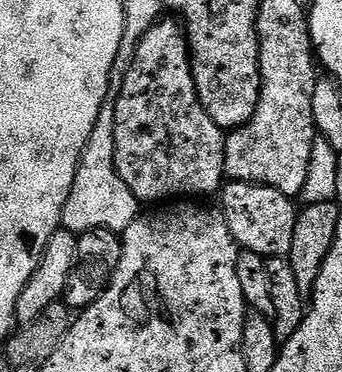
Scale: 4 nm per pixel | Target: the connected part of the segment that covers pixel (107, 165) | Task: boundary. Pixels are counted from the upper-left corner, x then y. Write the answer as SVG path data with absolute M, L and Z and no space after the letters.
M113 97L103 101L99 121L95 121L95 129L81 154L79 169L75 173L75 185L71 185L71 197L67 197L67 205L63 205L61 214L61 227L66 231L80 233L91 229L107 229L123 233L139 218L138 199L117 175L113 160L116 104L116 98Z

